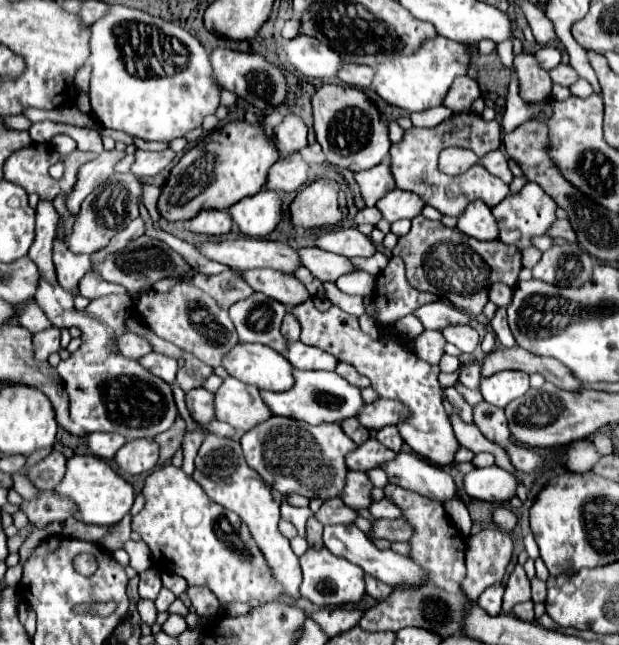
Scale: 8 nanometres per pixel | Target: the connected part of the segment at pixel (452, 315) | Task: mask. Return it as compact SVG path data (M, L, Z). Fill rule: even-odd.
M444 301L422 305L420 309L416 309L414 317L418 317L426 329L444 329L446 325L452 325L452 323L466 325L470 321L470 317L462 309L456 309Z

